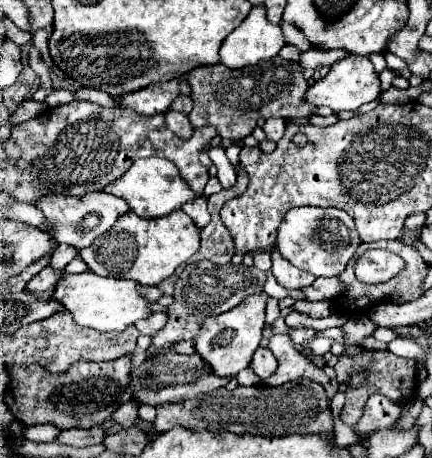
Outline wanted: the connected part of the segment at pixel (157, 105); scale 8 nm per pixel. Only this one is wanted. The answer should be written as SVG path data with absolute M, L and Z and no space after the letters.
M165 81L165 83L153 83L145 87L145 91L135 91L133 95L123 95L121 105L129 107L141 115L155 115L169 111L169 105L179 95L179 81Z

